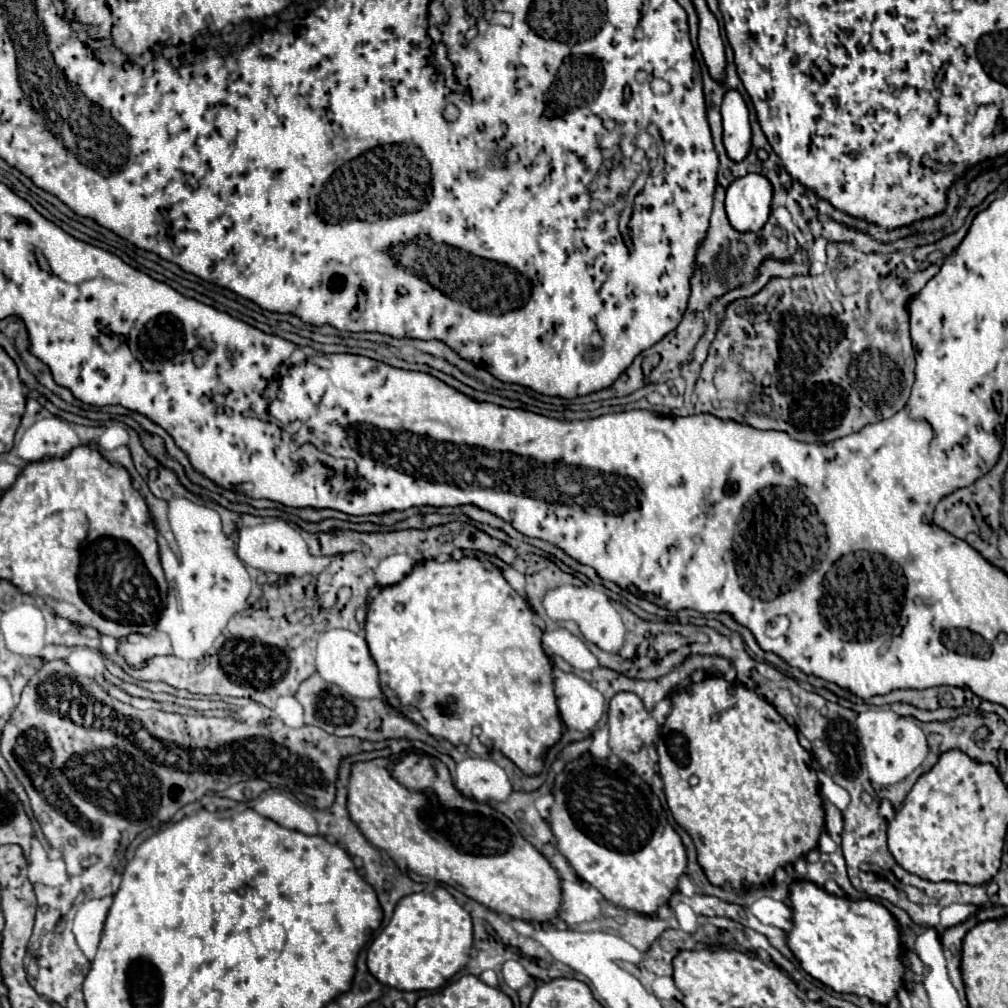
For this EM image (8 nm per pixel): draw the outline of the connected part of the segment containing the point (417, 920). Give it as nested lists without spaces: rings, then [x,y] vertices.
[[[442,886],[404,896],[390,924],[368,948],[368,970],[386,986],[402,992],[438,990],[470,960],[472,918]]]

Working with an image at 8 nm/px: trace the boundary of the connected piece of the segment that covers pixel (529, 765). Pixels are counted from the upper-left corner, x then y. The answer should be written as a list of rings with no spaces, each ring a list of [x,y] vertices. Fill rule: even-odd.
[[[464,556],[462,560],[448,560],[448,562],[436,562],[436,560],[422,560],[418,562],[410,574],[406,574],[400,582],[392,586],[384,586],[378,590],[378,594],[370,600],[368,610],[366,610],[366,620],[364,620],[364,630],[366,630],[366,642],[370,648],[370,654],[378,666],[378,676],[380,676],[380,686],[382,692],[392,708],[398,712],[402,710],[410,720],[414,720],[418,726],[422,726],[426,732],[430,732],[436,738],[444,738],[450,744],[470,744],[472,736],[476,734],[478,740],[486,748],[500,750],[504,756],[508,756],[522,772],[526,774],[538,774],[544,766],[544,756],[546,750],[556,744],[562,736],[562,720],[558,716],[558,706],[556,706],[556,696],[554,696],[554,680],[552,680],[552,664],[550,658],[542,650],[542,630],[534,626],[532,622],[532,608],[526,598],[522,598],[502,576],[502,572],[492,564],[492,562],[482,562],[478,558]]]

